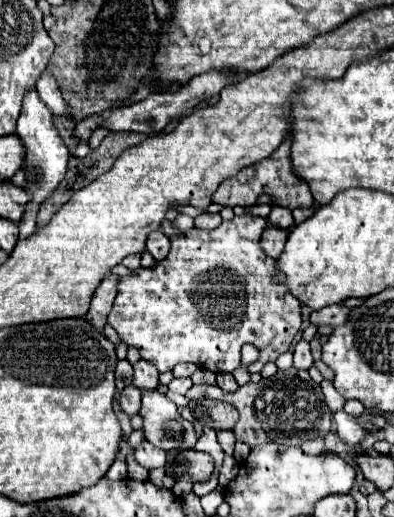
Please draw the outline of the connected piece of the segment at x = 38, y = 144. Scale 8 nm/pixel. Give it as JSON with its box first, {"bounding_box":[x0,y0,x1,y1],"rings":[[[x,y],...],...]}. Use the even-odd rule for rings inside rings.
{"bounding_box":[17,87,69,239],"rings":[[[33,87],[33,91],[29,91],[29,95],[25,95],[25,103],[23,103],[23,109],[21,109],[21,115],[17,121],[17,135],[21,137],[21,141],[25,143],[25,149],[27,149],[27,157],[23,163],[23,169],[27,171],[25,189],[33,195],[33,201],[27,205],[25,219],[19,223],[19,239],[27,239],[29,235],[35,233],[35,215],[37,215],[39,205],[57,189],[57,185],[65,177],[69,149],[63,145],[59,133],[55,131],[51,117],[53,117],[51,109],[41,101],[37,89]]]}

